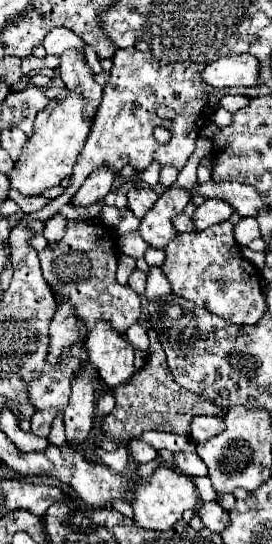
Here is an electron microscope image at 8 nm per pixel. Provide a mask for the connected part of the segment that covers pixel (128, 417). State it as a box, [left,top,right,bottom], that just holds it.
[101,329,223,443]

